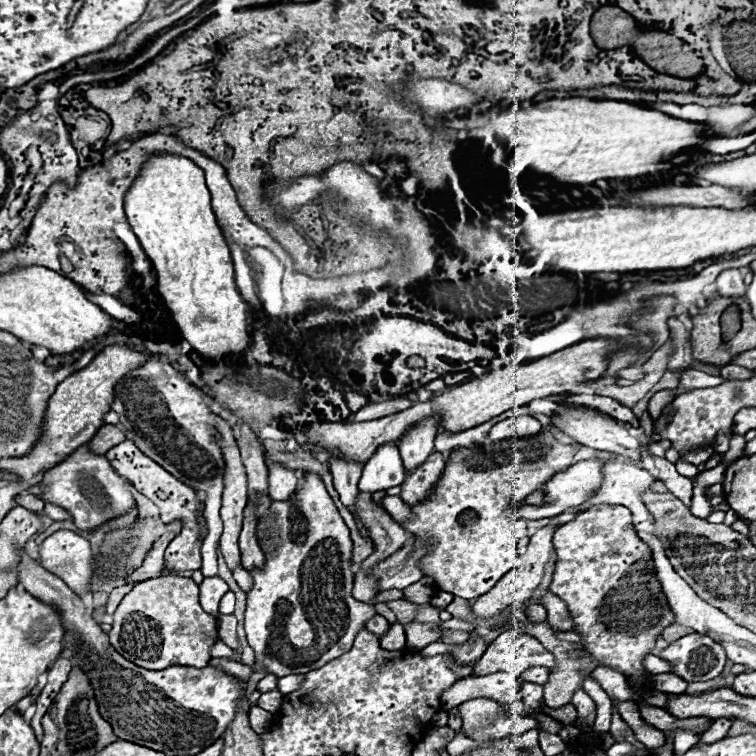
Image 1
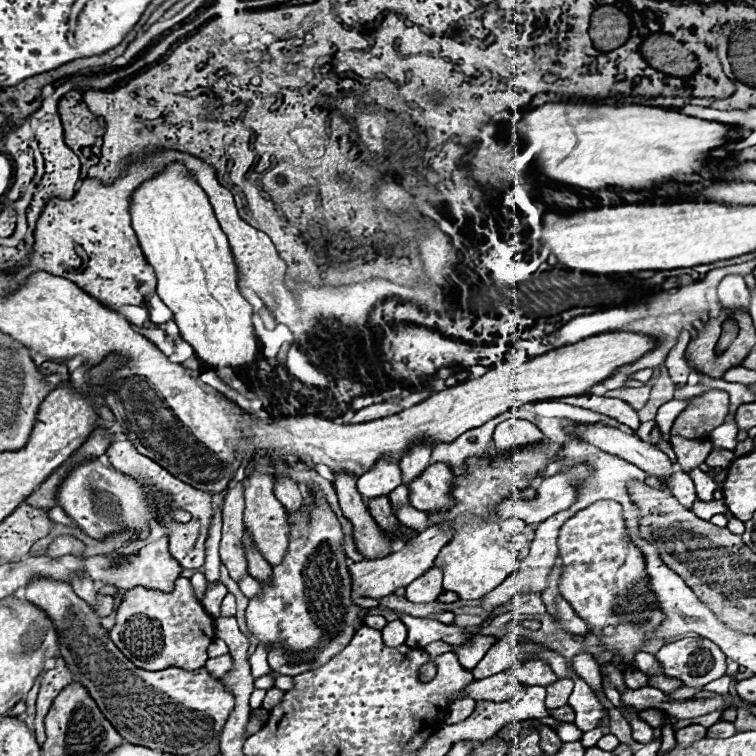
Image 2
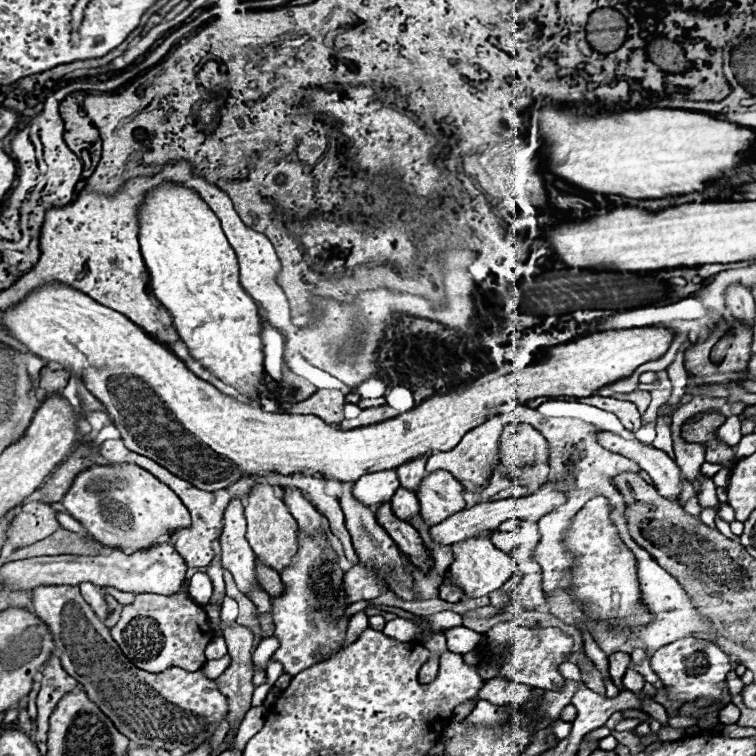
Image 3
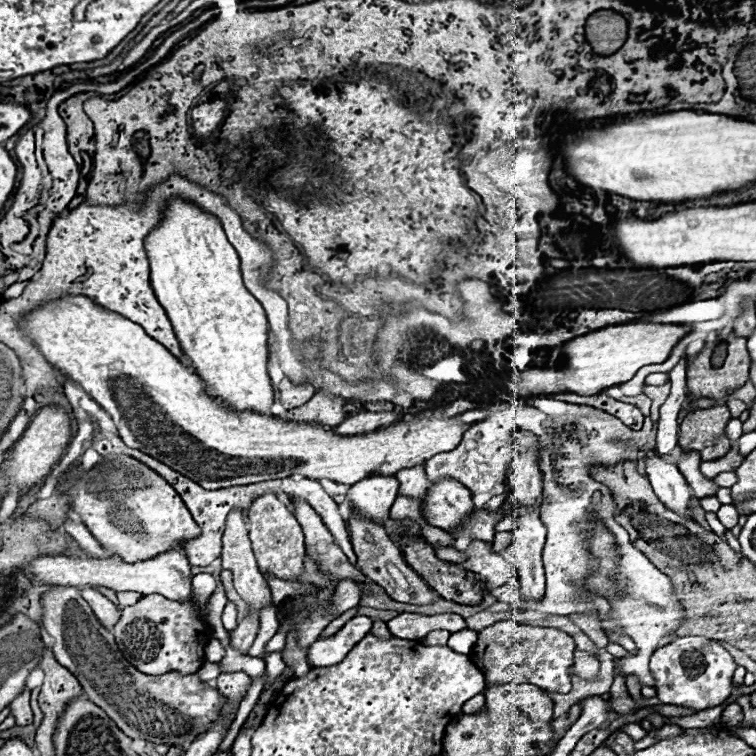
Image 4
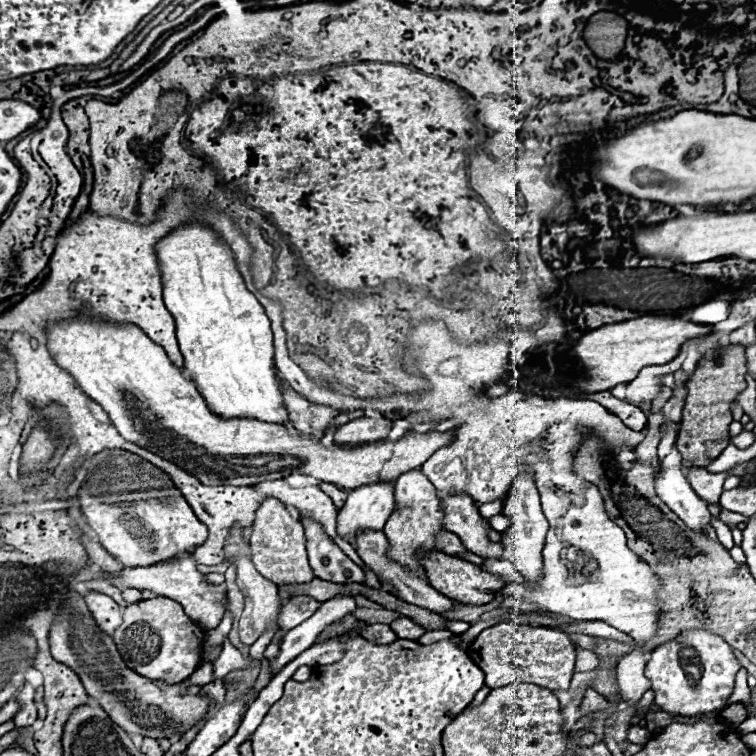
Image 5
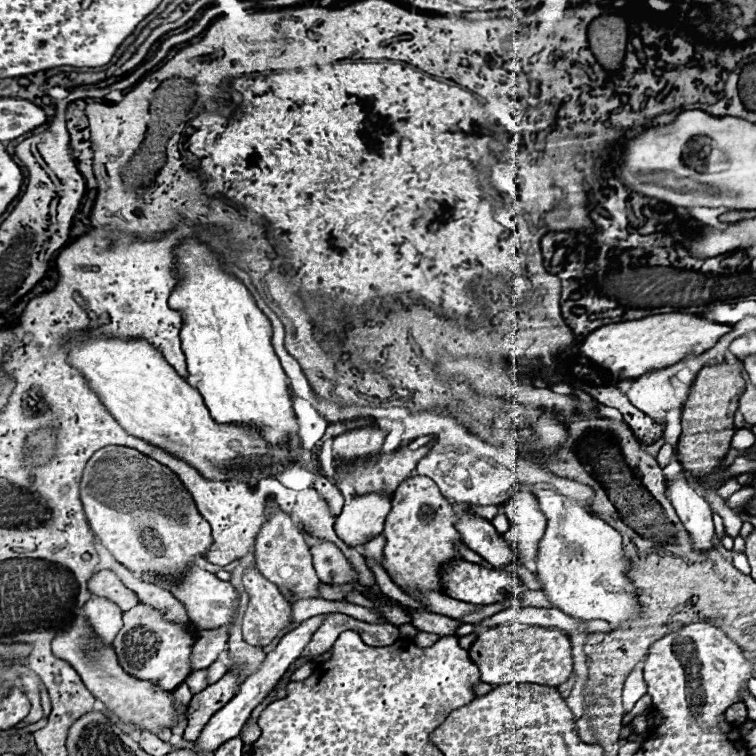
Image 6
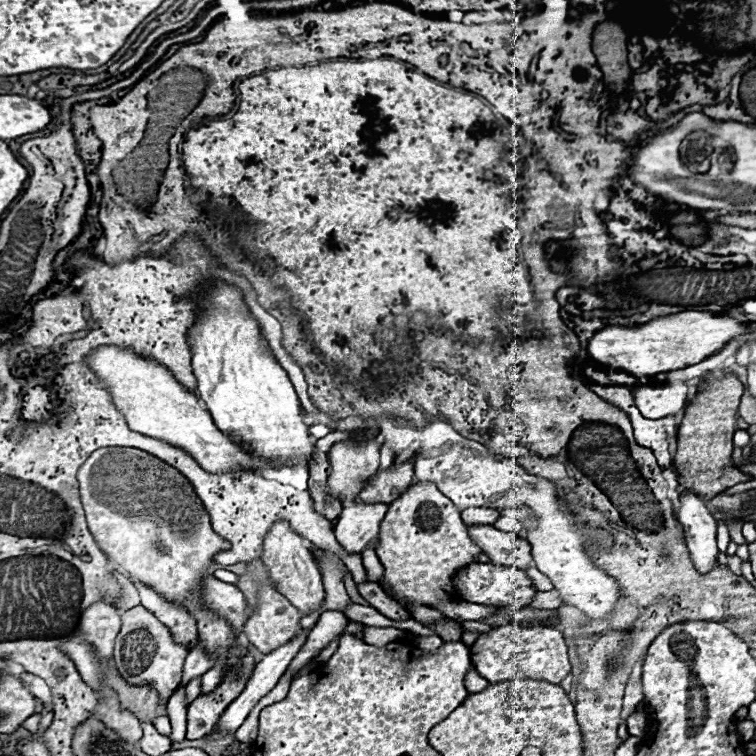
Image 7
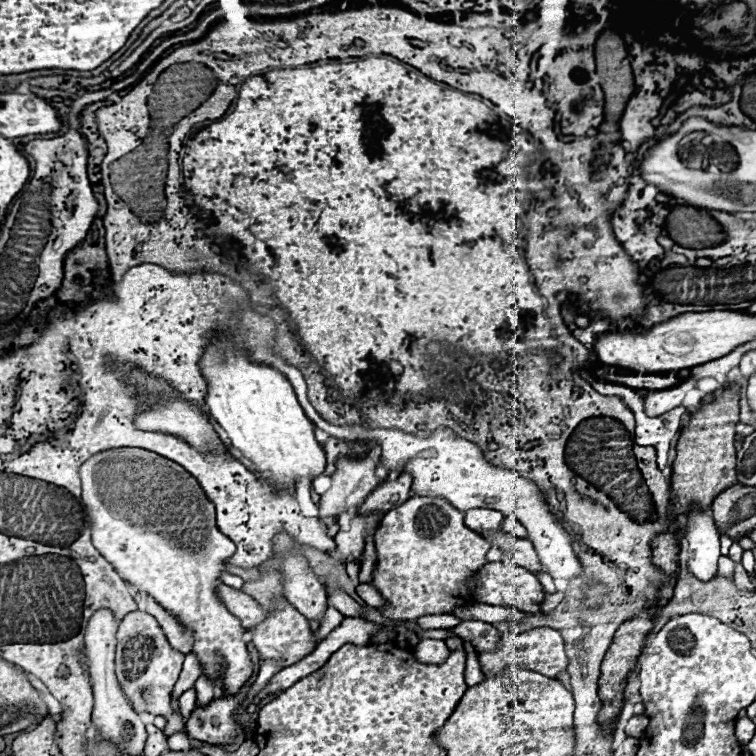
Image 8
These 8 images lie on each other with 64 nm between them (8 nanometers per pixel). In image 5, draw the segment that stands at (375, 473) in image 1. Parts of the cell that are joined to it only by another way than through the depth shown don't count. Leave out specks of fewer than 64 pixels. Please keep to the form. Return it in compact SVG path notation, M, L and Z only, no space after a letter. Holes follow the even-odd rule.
M372 482L360 488L354 488L348 492L346 504L342 512L338 514L338 532L346 538L352 540L352 536L360 528L372 528L372 530L382 530L386 520L390 518L394 510L394 482Z

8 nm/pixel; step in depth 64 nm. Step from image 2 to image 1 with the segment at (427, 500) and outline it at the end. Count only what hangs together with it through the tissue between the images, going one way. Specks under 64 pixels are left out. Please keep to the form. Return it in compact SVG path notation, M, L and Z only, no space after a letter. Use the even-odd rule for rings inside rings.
M440 452L430 454L430 458L422 462L422 466L406 474L406 480L402 482L400 498L410 504L420 502L420 498L426 498L426 494L434 488L434 482L440 478L444 464L446 464L446 458Z

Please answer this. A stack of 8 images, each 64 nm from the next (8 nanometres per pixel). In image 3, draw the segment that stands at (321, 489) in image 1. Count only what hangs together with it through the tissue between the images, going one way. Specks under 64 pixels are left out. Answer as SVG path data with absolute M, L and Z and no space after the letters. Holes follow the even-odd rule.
M298 530L298 550L296 550L290 566L286 566L284 570L278 572L286 590L284 590L284 594L270 598L270 604L272 604L270 618L274 622L272 636L278 638L278 642L280 642L280 648L272 654L272 660L280 662L284 666L284 674L290 674L290 676L300 674L302 670L326 660L332 652L342 648L342 644L346 640L346 630L348 630L350 618L346 616L346 608L348 608L346 594L342 594L344 570L336 562L336 560L340 560L340 556L332 548L330 536L332 536L330 530L324 530L322 536L308 536L306 532Z

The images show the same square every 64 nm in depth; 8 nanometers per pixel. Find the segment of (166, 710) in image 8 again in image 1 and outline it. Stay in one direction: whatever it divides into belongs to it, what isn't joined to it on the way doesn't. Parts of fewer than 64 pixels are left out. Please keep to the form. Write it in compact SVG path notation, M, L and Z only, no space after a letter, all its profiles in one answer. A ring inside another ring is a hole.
M176 574L136 584L114 612L108 638L118 654L146 670L164 670L166 666L204 668L212 658L212 646L220 640L218 618L204 612L198 602L198 584Z

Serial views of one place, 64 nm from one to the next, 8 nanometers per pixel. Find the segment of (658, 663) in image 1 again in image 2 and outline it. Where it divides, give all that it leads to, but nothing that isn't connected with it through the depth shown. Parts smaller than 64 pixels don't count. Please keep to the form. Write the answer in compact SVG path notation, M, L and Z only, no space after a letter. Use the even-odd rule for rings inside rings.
M640 652L636 654L636 666L638 670L642 670L644 674L658 674L662 668L656 666L656 658L652 654L646 654L646 652Z

